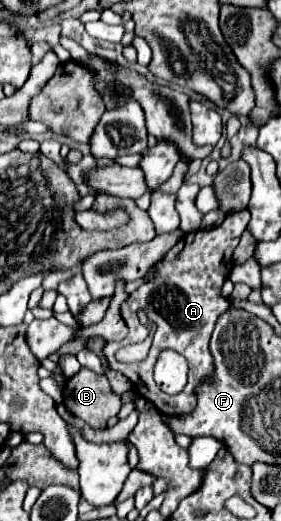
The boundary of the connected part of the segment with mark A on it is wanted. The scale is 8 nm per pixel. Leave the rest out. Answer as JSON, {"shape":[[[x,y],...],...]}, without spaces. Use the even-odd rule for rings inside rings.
{"shape":[[[240,210],[234,214],[228,214],[226,220],[210,230],[196,230],[186,234],[156,266],[154,266],[154,278],[150,282],[146,282],[144,286],[140,286],[136,292],[132,292],[128,296],[128,300],[122,304],[120,312],[124,322],[130,328],[130,334],[116,344],[106,344],[104,346],[104,354],[110,362],[112,370],[120,370],[122,374],[128,376],[128,380],[132,382],[134,390],[138,392],[138,396],[150,400],[162,414],[166,416],[174,416],[174,414],[188,414],[196,408],[196,388],[198,384],[206,382],[214,368],[212,368],[212,354],[208,350],[208,338],[214,330],[214,322],[216,318],[226,312],[230,308],[230,300],[222,296],[222,284],[226,280],[226,276],[232,270],[232,254],[234,248],[240,242],[242,232],[246,230],[246,224],[250,220],[250,212],[248,210]],[[144,308],[146,318],[150,324],[156,326],[154,332],[154,340],[152,340],[152,348],[150,354],[142,360],[142,362],[118,362],[116,360],[116,350],[134,342],[142,342],[144,338],[150,336],[150,330],[142,326],[138,312]],[[162,348],[174,348],[178,350],[182,356],[188,358],[188,384],[186,388],[178,394],[178,396],[170,396],[166,392],[162,392],[158,388],[158,384],[152,378],[152,366],[156,362],[156,352]]]}

